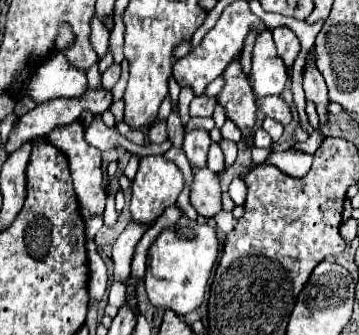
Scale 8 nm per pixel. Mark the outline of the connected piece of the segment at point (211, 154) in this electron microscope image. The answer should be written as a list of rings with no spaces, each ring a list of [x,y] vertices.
[[[212,142],[207,155],[207,167],[214,173],[224,169],[224,155],[220,145]]]

